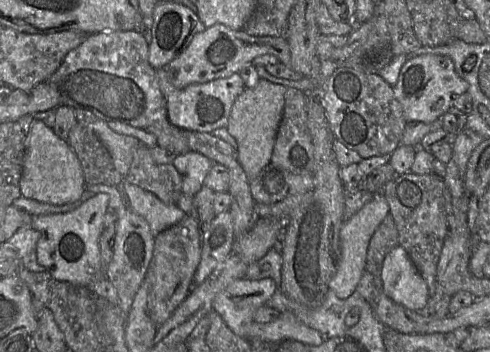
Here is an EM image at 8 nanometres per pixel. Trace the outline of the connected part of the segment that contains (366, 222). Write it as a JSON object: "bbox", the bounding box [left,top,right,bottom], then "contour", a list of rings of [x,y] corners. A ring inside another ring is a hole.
{"bbox":[329,192,389,299],"contour":[[[382,192],[373,193],[374,198],[365,204],[350,219],[345,220],[340,230],[340,255],[337,270],[329,287],[340,299],[347,299],[355,292],[366,264],[367,250],[371,237],[389,213],[388,202]]]}

